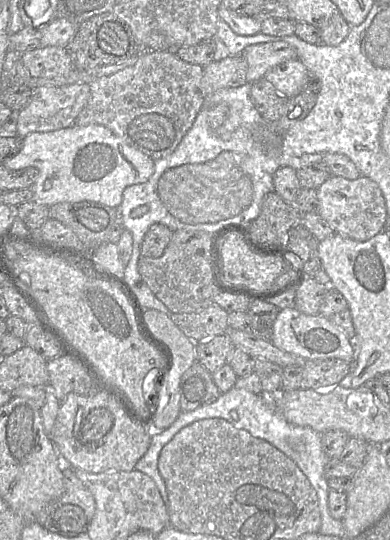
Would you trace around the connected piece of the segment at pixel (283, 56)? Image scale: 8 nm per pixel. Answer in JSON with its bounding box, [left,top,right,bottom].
[240,41,297,83]

